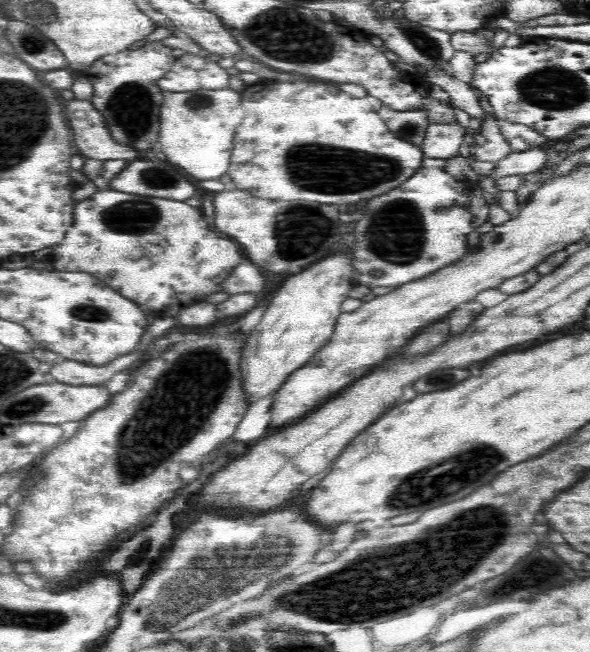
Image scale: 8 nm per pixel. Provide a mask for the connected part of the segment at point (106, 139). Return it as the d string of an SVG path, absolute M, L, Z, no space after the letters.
M68 100L66 118L74 132L74 144L80 154L96 160L132 160L138 152L124 144L116 144L104 126L103 116L90 100Z

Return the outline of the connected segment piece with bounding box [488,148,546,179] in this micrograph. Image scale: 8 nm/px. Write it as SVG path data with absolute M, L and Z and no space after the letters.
M532 148L522 152L513 152L506 158L502 158L495 163L494 170L488 175L488 178L502 178L512 176L512 174L528 174L544 166L546 162L546 152L540 148Z

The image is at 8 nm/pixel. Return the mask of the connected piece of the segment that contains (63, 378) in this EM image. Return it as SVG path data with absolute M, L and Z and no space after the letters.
M138 344L136 352L120 356L120 358L116 358L110 364L104 364L104 366L90 366L90 364L80 364L76 360L72 362L72 360L66 359L56 366L51 365L49 372L54 380L74 386L102 384L102 382L108 382L114 374L118 374L118 372L126 370L128 366L132 366L134 362L138 362L144 354L144 348L140 348L140 346L142 344Z

